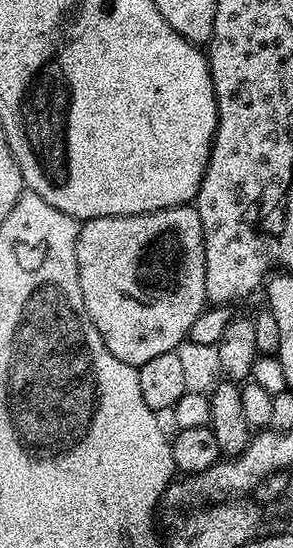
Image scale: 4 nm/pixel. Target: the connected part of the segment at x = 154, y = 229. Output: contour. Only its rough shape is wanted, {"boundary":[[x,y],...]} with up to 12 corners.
{"boundary":[[194,205],[89,218],[77,280],[133,367],[205,309]]}

